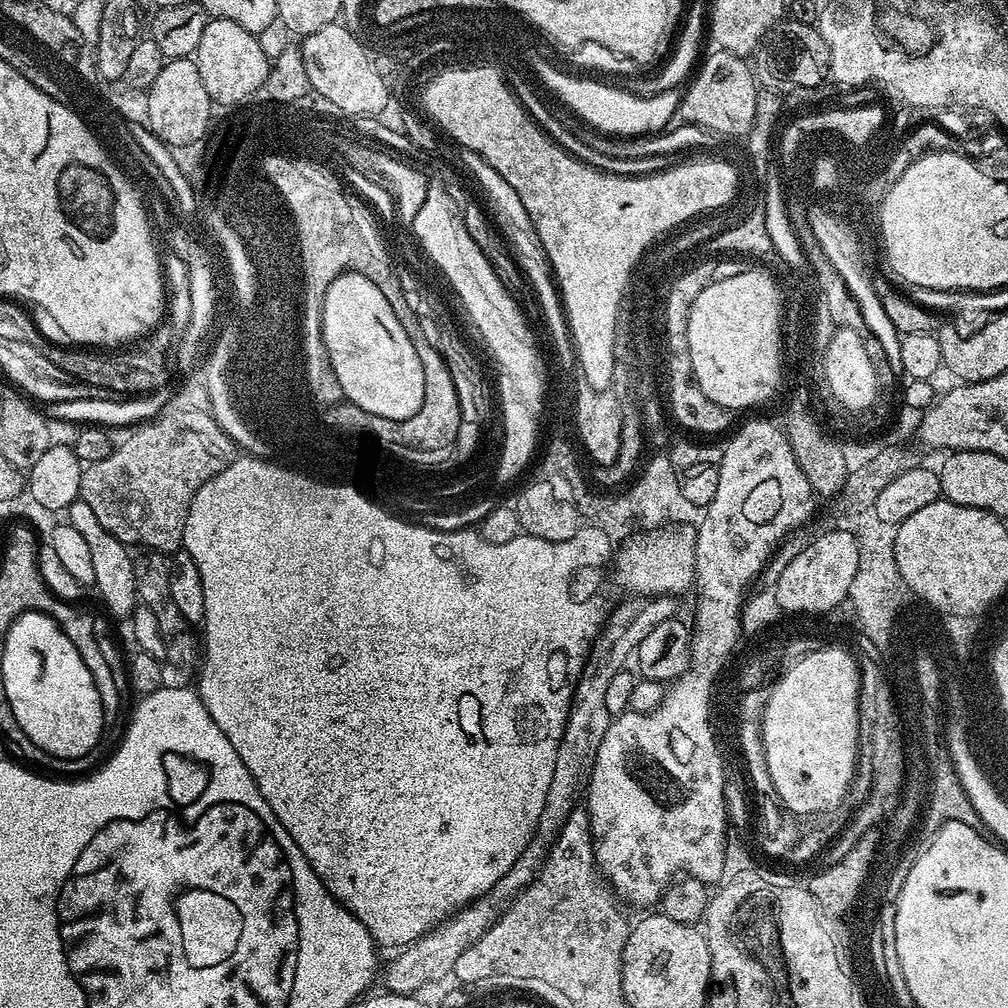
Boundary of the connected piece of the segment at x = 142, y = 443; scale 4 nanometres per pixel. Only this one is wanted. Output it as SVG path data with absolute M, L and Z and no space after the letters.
M180 412L180 416L156 416L153 420L143 421L131 429L132 432L124 441L117 443L101 460L93 460L80 473L80 495L79 499L84 500L87 505L94 510L95 517L98 518L108 531L112 532L114 538L121 541L127 546L133 544L145 544L145 549L154 552L163 552L165 554L173 554L182 548L184 542L184 527L186 526L186 518L188 511L192 505L194 494L206 482L210 482L210 478L214 478L222 470L226 470L226 466L230 466L238 458L238 449L231 438L225 438L221 435L221 428L216 428L216 423L210 418L207 412L205 416L196 416L196 412Z

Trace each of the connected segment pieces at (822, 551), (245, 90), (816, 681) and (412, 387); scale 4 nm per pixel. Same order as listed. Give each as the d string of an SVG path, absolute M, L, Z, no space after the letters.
M836 528L833 532L824 532L820 537L809 539L808 545L782 570L778 582L774 585L774 593L788 608L829 609L848 587L852 572L856 566L855 541L857 533L847 532L844 528Z
M209 19L206 30L202 30L202 42L198 42L194 59L198 70L203 72L207 93L218 103L236 102L241 97L248 97L249 93L256 93L260 88L265 87L264 79L270 76L270 61L266 58L266 54L262 54L258 36L230 20Z
M820 652L800 664L788 675L768 710L768 777L777 792L779 803L798 814L814 814L839 809L840 799L848 792L857 775L858 749L862 737L862 716L860 720L861 671L856 667L854 656L834 652Z
M354 272L337 276L324 295L322 338L326 364L336 375L335 386L342 386L351 400L382 418L405 420L417 415L422 406L424 379L422 362L414 354L414 342L404 323L389 310L384 296L371 282L363 282Z

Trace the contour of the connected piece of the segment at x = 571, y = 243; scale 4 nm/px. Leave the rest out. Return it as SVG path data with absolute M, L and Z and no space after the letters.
M473 70L466 76L441 78L432 84L432 93L426 98L432 104L434 121L444 127L448 136L460 143L461 149L468 149L480 155L509 182L511 189L521 198L534 228L538 232L545 254L551 264L551 274L555 277L564 316L571 336L572 348L576 356L584 361L584 372L592 376L594 382L608 378L608 352L612 352L612 320L616 320L616 300L620 300L620 287L624 284L626 265L632 264L640 248L648 245L648 240L656 237L668 224L676 224L696 208L713 208L718 202L728 200L734 188L730 170L721 164L694 166L690 162L665 167L661 176L651 180L646 174L641 180L612 180L612 176L596 176L580 164L572 164L564 152L556 152L520 111L514 110L512 96L498 86L490 74Z

